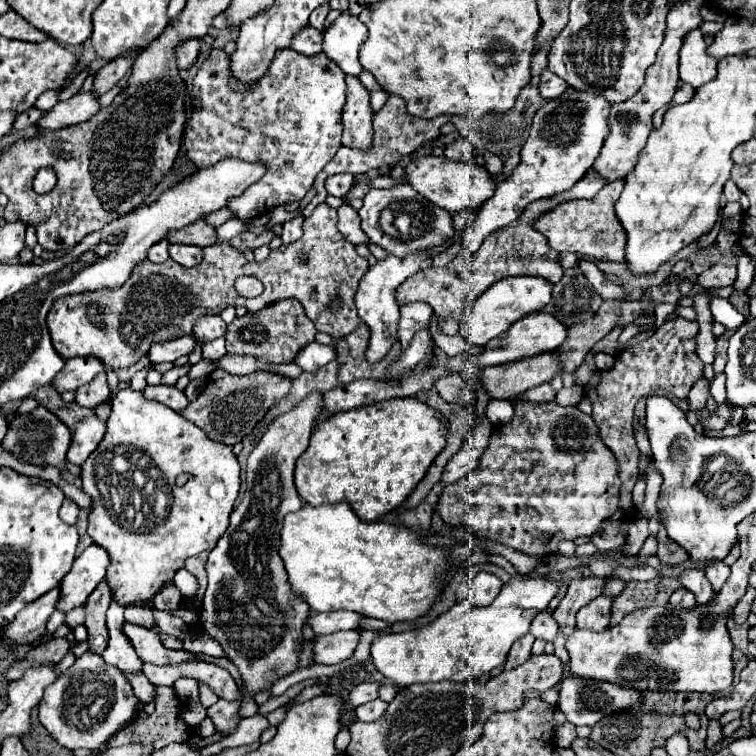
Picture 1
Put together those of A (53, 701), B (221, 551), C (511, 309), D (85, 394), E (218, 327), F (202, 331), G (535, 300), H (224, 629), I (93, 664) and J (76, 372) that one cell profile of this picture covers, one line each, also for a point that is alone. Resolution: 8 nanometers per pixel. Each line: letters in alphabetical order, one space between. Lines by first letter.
A I
B H
C G
D
E F
J

